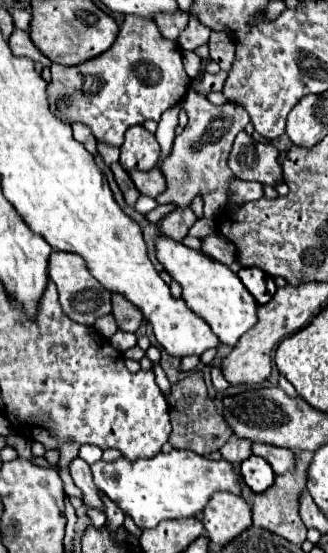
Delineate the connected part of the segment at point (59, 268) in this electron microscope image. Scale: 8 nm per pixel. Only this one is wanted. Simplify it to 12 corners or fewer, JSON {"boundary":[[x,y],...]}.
{"boundary":[[54,251],[50,281],[72,321],[110,313],[110,291],[80,255]]}

